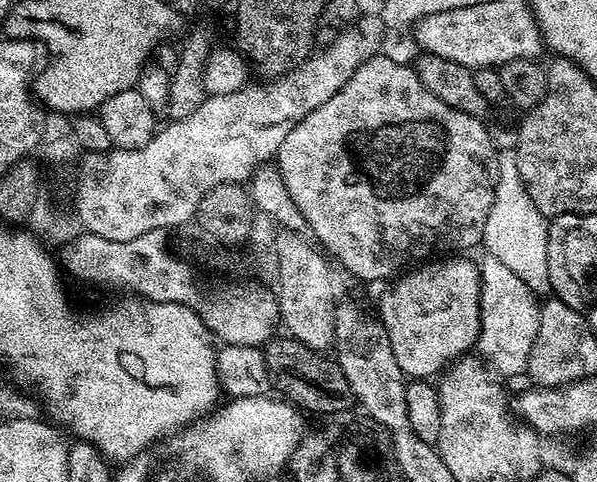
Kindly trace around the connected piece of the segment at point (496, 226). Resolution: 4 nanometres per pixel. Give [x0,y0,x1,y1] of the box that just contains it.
[482,147,551,298]

